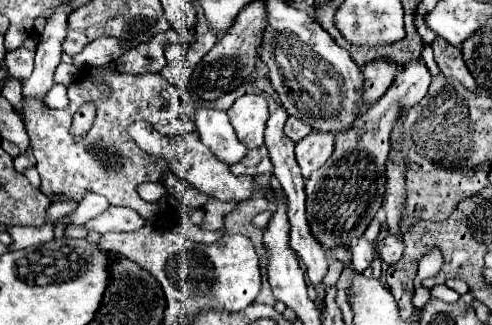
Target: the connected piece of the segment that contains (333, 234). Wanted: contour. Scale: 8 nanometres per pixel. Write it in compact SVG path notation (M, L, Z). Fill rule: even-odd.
M413 60L399 70L389 92L383 94L371 110L365 110L359 116L355 128L351 128L351 132L337 134L333 156L307 180L307 220L313 236L323 246L333 248L353 244L375 218L385 196L385 160L391 148L391 126L403 112L413 108L427 94L429 82L431 74L423 60Z

